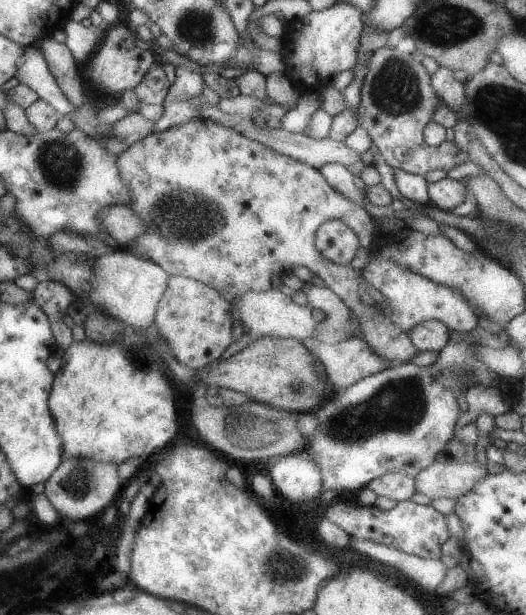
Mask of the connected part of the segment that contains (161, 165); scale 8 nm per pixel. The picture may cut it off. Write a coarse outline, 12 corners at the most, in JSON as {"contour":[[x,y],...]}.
{"contour":[[203,119],[118,152],[122,247],[234,297],[305,267],[401,363],[407,332],[315,249],[379,230],[316,169]]}

